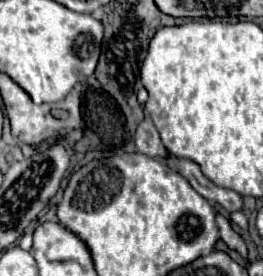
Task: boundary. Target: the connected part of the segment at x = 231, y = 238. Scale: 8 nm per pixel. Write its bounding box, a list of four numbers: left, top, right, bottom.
[215,212,247,258]

